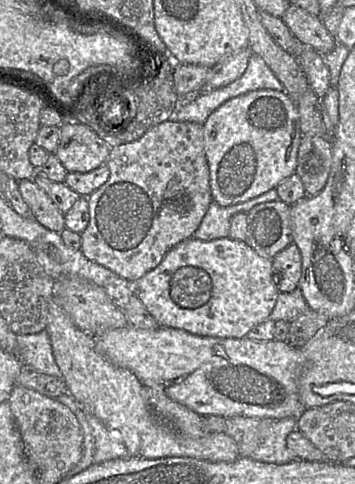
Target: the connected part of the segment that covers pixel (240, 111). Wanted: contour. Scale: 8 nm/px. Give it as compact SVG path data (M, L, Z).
M261 89L232 98L203 124L212 199L223 207L277 188L296 171L302 138L296 102L285 92Z

